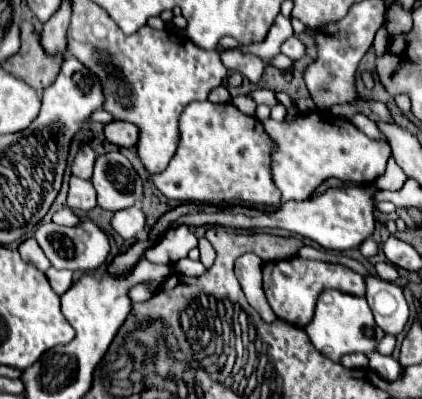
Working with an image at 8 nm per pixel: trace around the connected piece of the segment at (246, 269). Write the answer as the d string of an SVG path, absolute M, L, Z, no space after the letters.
M244 253L238 257L234 273L240 281L240 287L248 299L248 303L260 313L260 317L268 323L272 323L276 319L274 311L270 309L270 305L266 303L266 295L262 291L262 259L254 253Z

